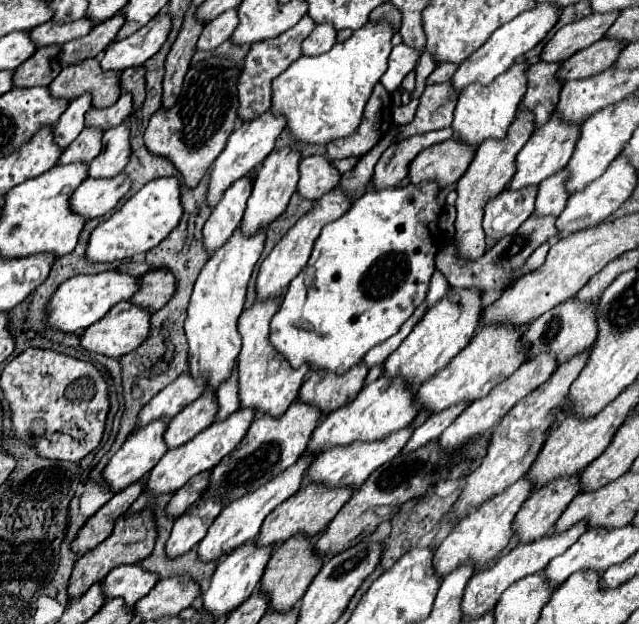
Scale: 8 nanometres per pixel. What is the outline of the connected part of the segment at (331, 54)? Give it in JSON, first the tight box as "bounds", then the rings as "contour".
{"bounds":[271,23,393,145],"contour":[[[367,23],[351,39],[335,43],[327,53],[299,57],[279,77],[273,79],[271,113],[287,119],[287,129],[299,143],[329,145],[333,139],[349,137],[361,125],[365,103],[373,87],[387,71],[393,31],[385,23]]]}

